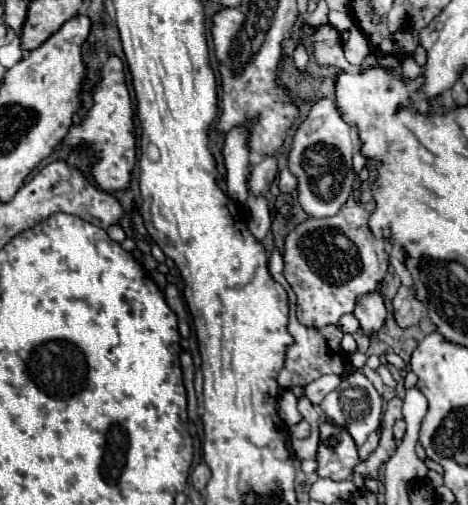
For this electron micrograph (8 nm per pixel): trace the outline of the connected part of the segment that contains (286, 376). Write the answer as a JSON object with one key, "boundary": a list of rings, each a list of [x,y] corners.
{"boundary":[[[277,250],[271,252],[271,256],[269,256],[269,272],[275,278],[275,282],[279,282],[287,290],[287,296],[289,296],[289,326],[287,326],[287,330],[295,340],[287,348],[285,364],[283,364],[283,370],[279,374],[279,378],[277,378],[279,386],[283,390],[287,390],[291,386],[305,386],[305,384],[317,380],[323,374],[339,374],[339,376],[343,376],[345,374],[345,356],[343,356],[341,344],[339,344],[341,338],[343,338],[343,332],[333,324],[329,328],[305,328],[303,324],[297,322],[297,318],[295,318],[295,292],[291,290],[291,286],[287,284],[285,276],[283,276],[283,256]]]}

